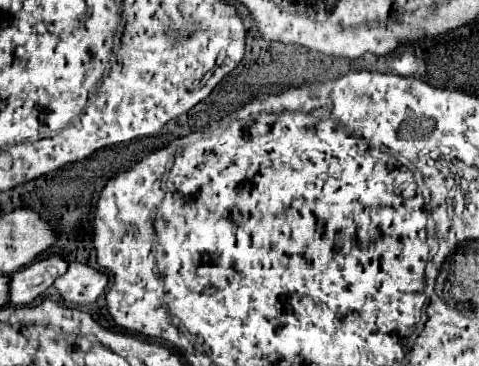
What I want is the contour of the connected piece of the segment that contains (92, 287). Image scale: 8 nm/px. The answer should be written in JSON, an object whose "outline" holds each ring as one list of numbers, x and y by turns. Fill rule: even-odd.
{"outline":[[70,263,68,271,54,281,54,287,58,289,60,297,74,305,94,303,106,285,106,275,82,263]]}

